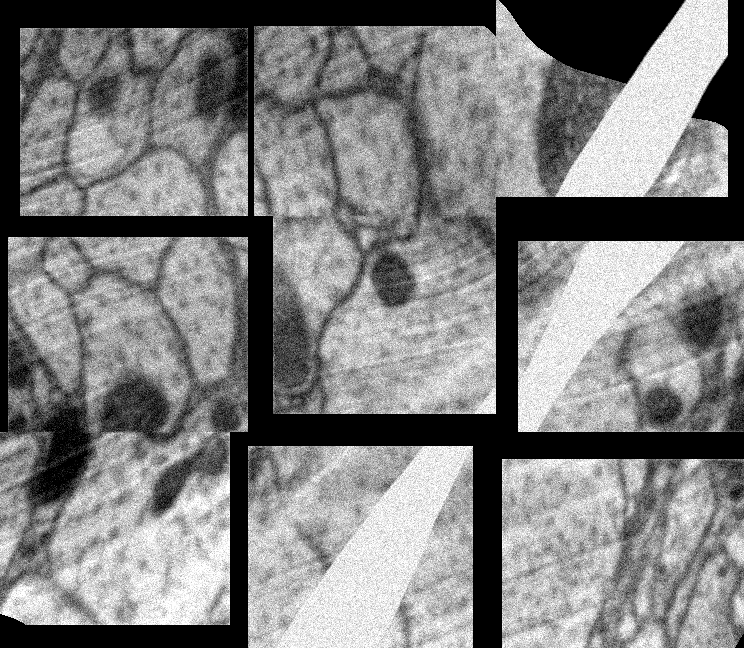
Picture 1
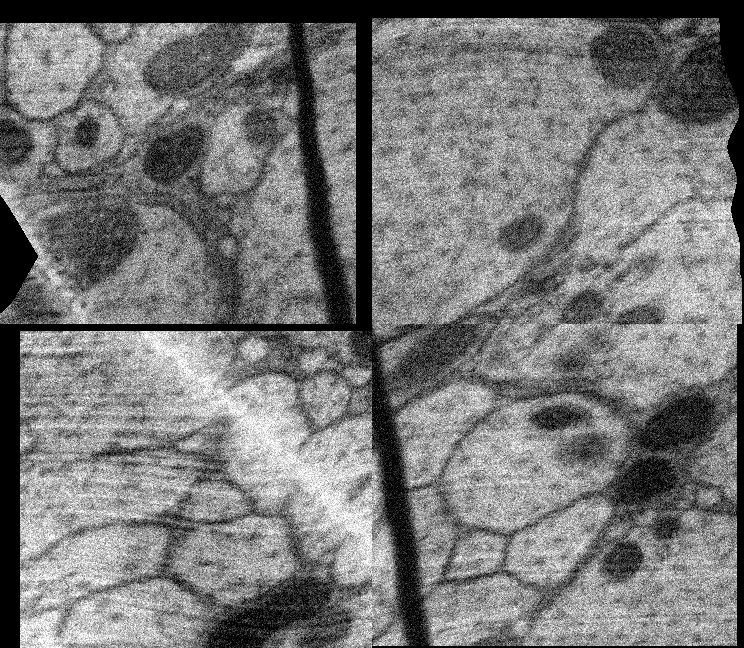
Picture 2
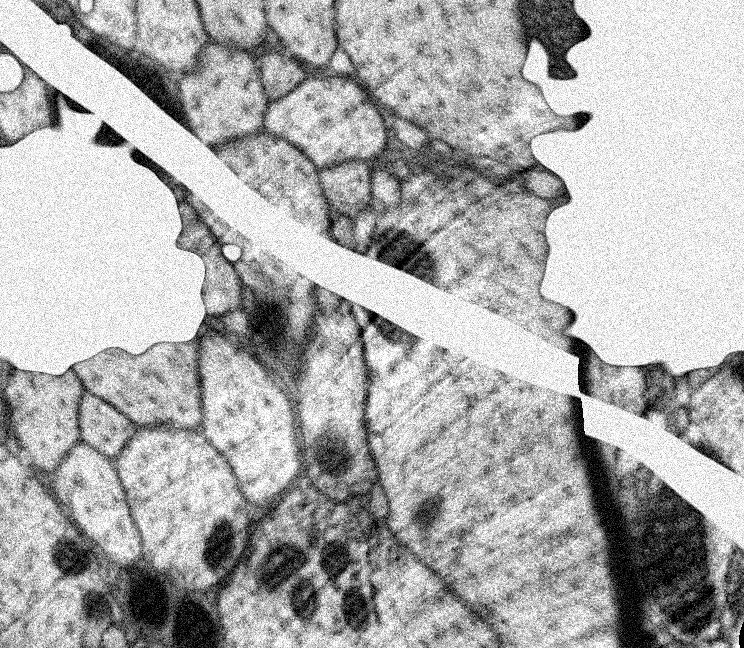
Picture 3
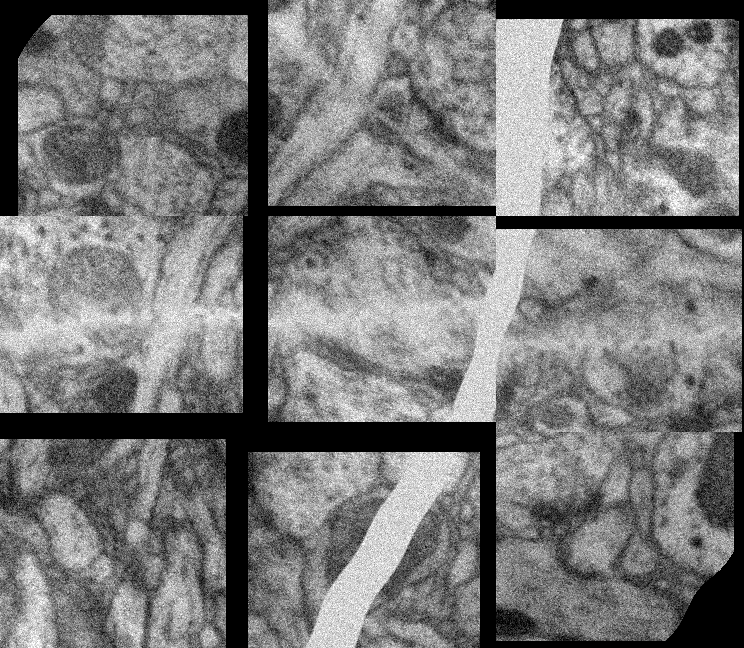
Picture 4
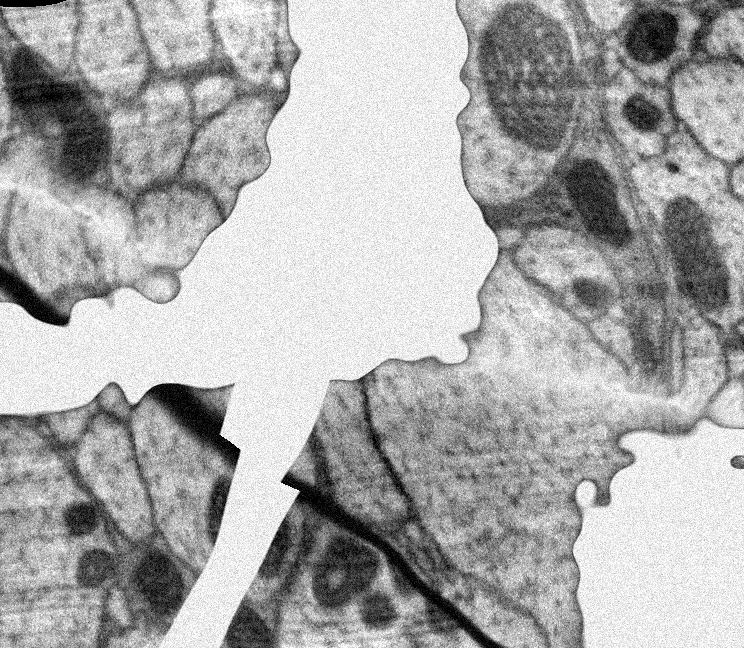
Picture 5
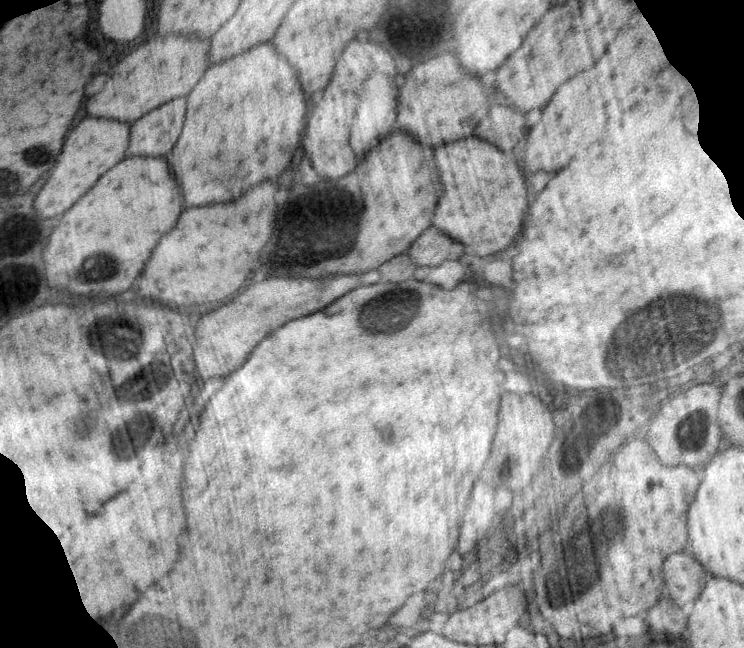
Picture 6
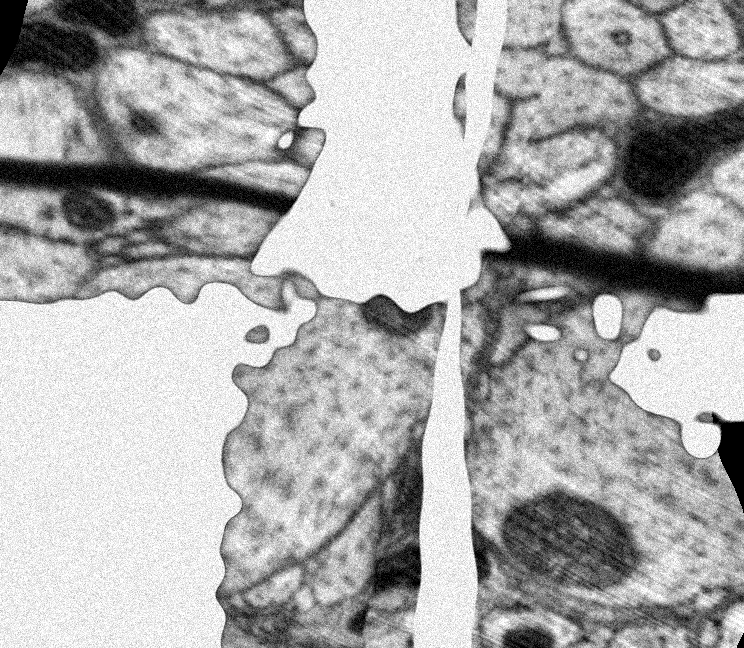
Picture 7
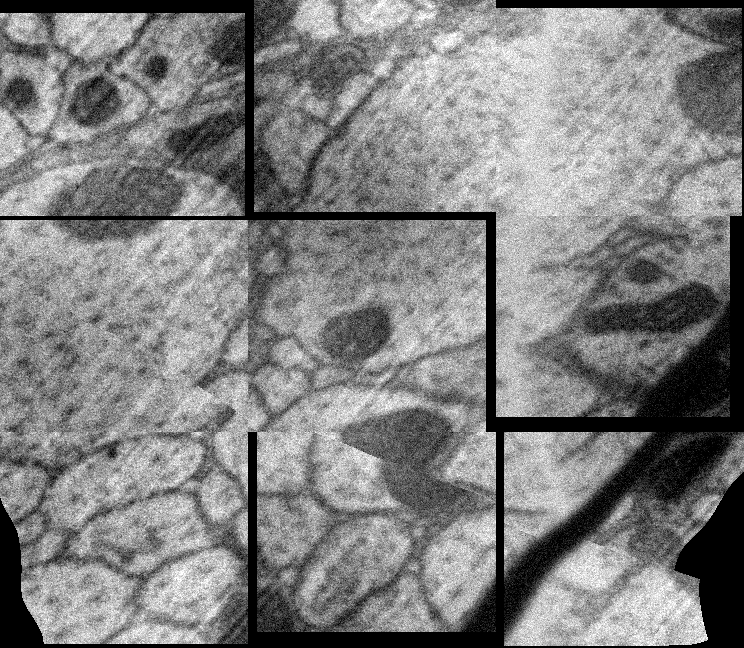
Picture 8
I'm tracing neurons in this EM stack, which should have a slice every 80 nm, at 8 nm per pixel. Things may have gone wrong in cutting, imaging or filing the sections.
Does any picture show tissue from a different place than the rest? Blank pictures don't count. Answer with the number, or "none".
4

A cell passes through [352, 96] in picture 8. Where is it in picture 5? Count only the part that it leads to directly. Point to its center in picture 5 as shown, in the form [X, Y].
[616, 334]

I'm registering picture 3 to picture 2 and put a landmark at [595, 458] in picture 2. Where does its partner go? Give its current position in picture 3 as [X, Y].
[175, 551]

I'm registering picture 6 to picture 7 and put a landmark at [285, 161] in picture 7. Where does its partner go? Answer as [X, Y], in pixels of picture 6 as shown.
[175, 215]

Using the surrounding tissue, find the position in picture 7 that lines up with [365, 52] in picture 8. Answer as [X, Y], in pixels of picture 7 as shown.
[239, 618]

